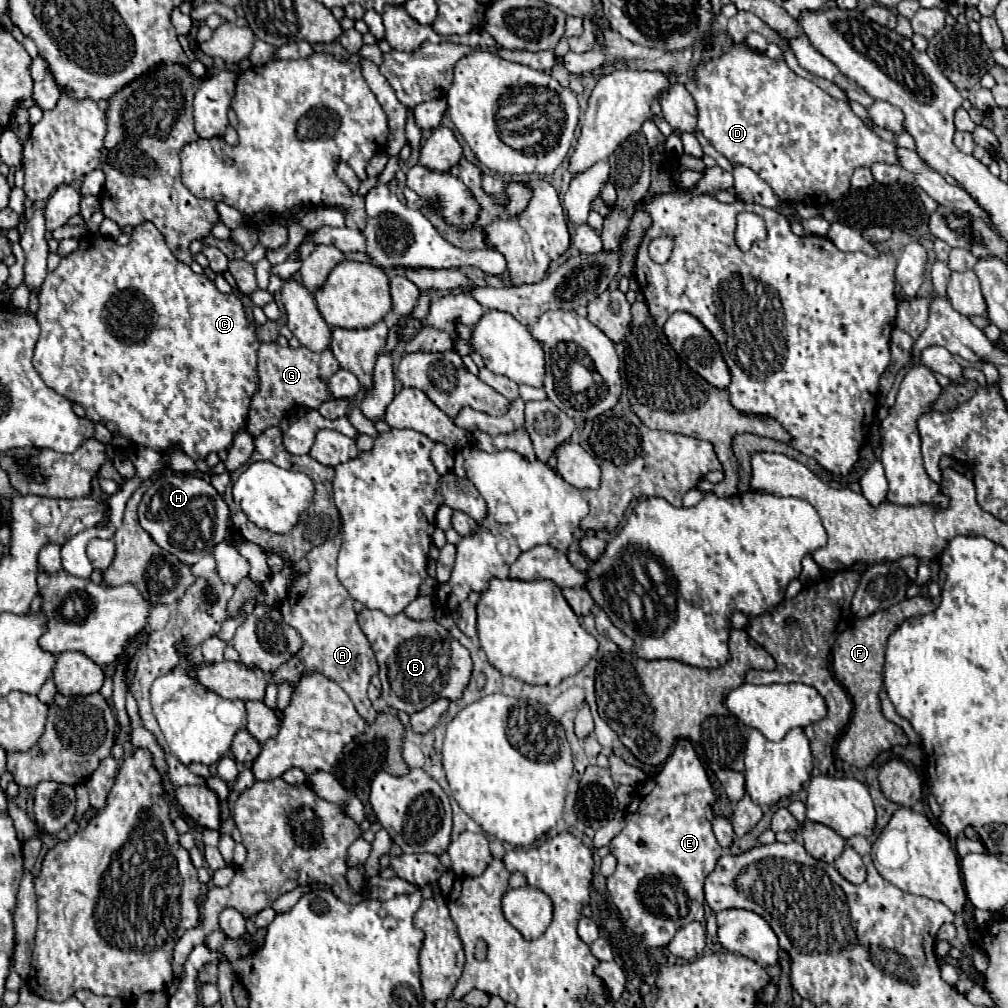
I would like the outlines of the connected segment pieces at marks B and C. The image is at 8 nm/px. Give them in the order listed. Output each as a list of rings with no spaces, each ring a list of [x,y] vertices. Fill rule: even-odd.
[[[369,608],[359,614],[359,624],[377,654],[383,684],[381,696],[391,708],[413,714],[439,698],[459,700],[463,696],[471,676],[471,656],[441,624],[435,620],[417,622],[405,614],[387,616],[381,610]]]
[[[145,222],[133,228],[131,242],[127,246],[117,244],[113,238],[105,240],[103,236],[81,238],[77,250],[67,254],[57,266],[57,270],[47,274],[39,302],[41,304],[35,316],[41,326],[41,336],[35,346],[33,366],[41,374],[47,386],[57,390],[65,398],[81,404],[85,408],[85,416],[91,422],[101,422],[107,426],[109,432],[123,434],[125,438],[131,440],[135,448],[153,448],[157,452],[167,452],[171,446],[179,446],[193,460],[205,458],[209,452],[221,452],[231,448],[235,434],[247,422],[251,398],[259,388],[259,376],[257,376],[259,340],[255,334],[255,326],[253,322],[247,320],[243,312],[243,304],[235,294],[219,292],[205,274],[195,274],[187,264],[183,264],[173,256],[173,252],[167,248],[165,236],[155,228],[153,222]]]

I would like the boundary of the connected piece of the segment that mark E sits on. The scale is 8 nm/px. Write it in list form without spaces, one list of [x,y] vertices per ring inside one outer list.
[[[679,740],[673,754],[663,764],[661,772],[647,780],[639,794],[633,798],[633,802],[627,808],[625,816],[625,828],[611,840],[609,848],[611,854],[617,858],[617,868],[613,876],[607,878],[607,890],[619,908],[625,924],[649,946],[661,948],[667,946],[669,940],[675,936],[677,928],[683,928],[685,924],[699,920],[703,922],[705,914],[705,896],[703,896],[703,882],[709,872],[713,872],[719,856],[723,854],[723,848],[717,844],[715,834],[711,830],[713,804],[715,804],[715,792],[709,782],[709,776],[697,758],[693,746],[689,740]]]

